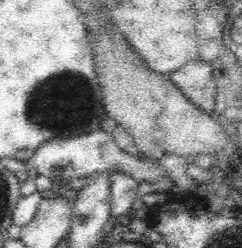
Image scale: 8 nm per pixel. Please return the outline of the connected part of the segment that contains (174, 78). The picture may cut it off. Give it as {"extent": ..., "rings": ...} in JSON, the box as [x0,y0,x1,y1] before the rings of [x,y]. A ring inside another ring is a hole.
{"extent":[167,57,216,115],"rings":[[[197,57],[167,76],[191,103],[211,115],[215,108],[216,97],[213,65]]]}

